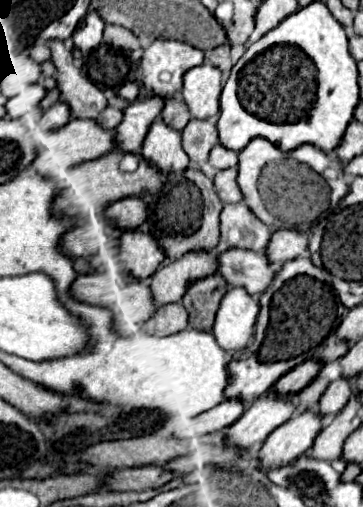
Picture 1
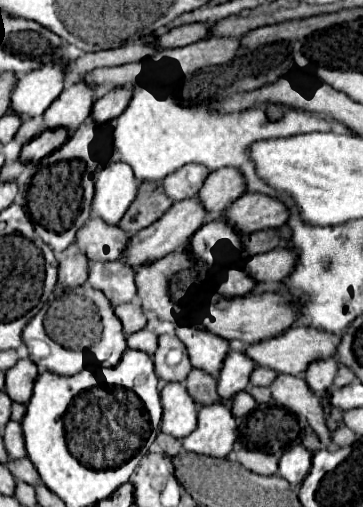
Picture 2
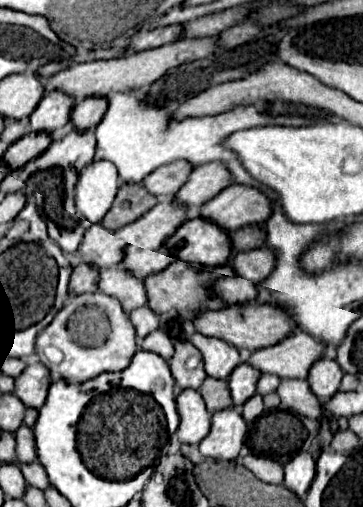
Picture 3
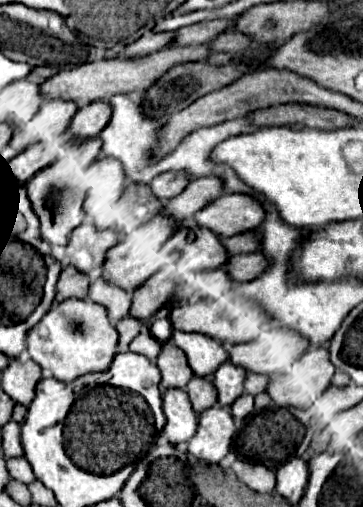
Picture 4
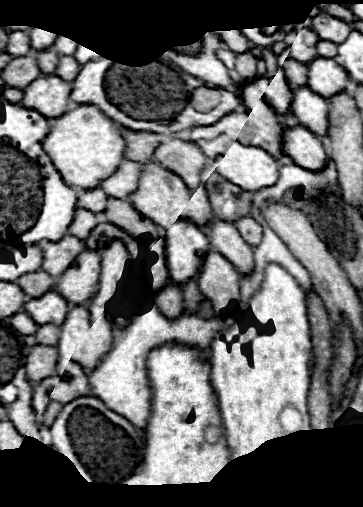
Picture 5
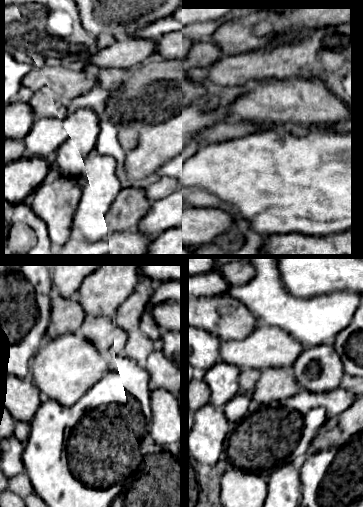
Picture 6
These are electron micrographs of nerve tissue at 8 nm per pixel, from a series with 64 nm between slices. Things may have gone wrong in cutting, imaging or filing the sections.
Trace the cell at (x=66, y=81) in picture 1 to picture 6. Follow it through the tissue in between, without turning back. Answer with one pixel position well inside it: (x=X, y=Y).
(x=275, y=384)

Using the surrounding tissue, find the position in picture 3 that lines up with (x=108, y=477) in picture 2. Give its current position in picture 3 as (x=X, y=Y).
(x=124, y=487)

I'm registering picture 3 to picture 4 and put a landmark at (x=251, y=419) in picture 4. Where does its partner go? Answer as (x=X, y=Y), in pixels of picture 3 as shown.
(x=259, y=420)

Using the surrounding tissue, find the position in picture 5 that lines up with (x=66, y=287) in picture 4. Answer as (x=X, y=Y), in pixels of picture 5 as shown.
(x=142, y=142)

